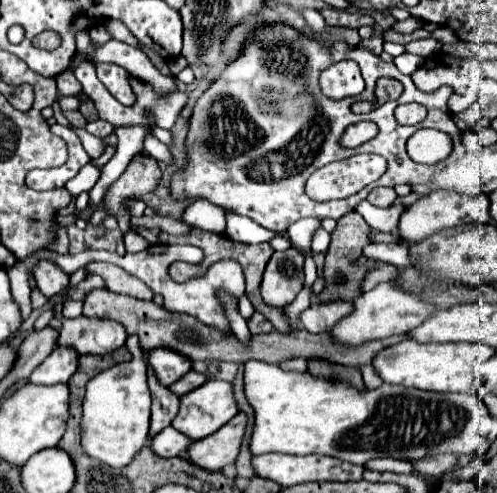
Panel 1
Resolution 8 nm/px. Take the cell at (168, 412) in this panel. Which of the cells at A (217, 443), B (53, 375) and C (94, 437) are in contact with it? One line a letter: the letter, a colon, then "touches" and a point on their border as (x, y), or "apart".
A: apart
B: apart
C: touches (150, 405)

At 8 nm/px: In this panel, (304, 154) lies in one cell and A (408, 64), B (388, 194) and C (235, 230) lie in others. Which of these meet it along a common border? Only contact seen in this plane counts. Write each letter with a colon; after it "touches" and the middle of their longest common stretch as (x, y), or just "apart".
A: touches (401, 70)
B: touches (379, 186)
C: touches (252, 220)

